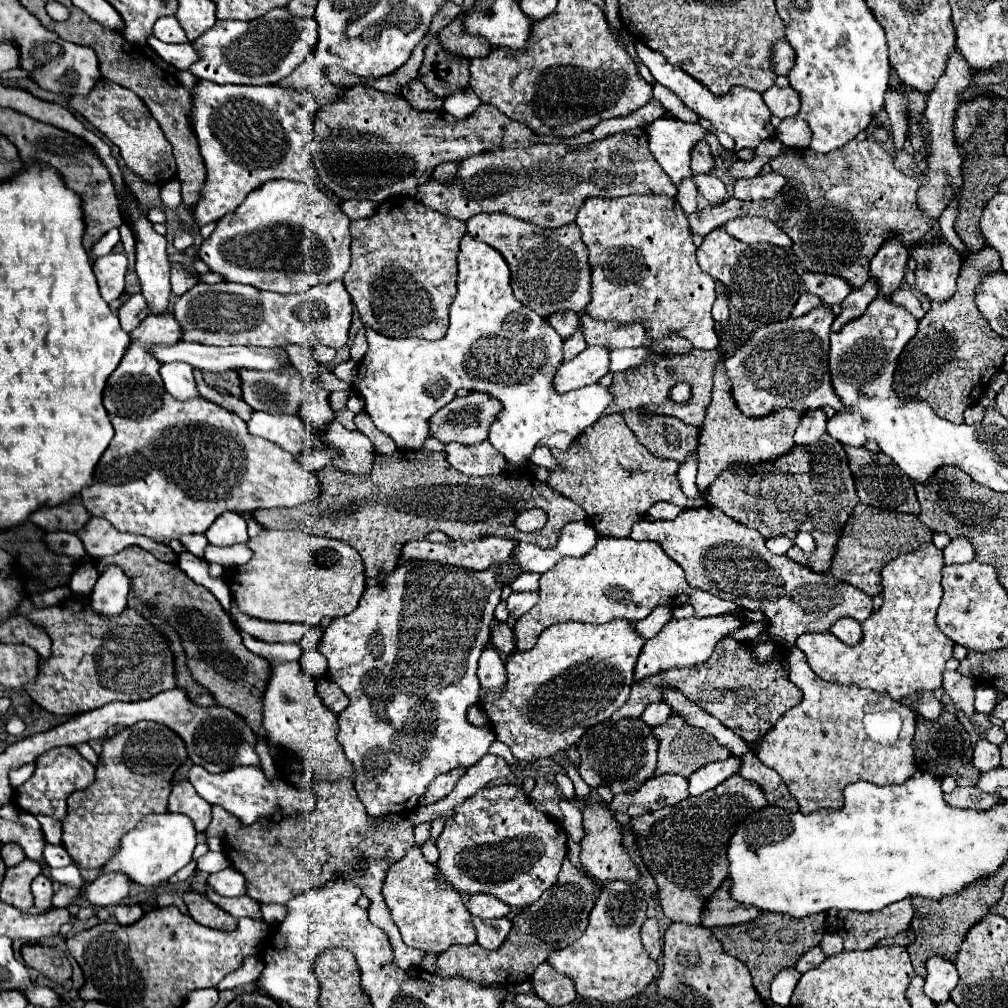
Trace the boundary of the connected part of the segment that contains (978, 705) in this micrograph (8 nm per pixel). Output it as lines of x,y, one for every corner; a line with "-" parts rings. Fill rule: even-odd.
979,684
979,686
975,688
975,710
989,714
991,708
997,704
995,696
997,696
997,692
995,692
991,686

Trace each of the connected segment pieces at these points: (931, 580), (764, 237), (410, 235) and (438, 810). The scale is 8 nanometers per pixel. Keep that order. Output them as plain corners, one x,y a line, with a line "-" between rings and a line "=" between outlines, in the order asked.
925,544
917,552
891,560
881,572
883,606
871,616
871,620
861,624
861,644
847,646
839,642
837,636
827,632
799,636
795,646
805,654
811,670
823,680
837,684
857,684
859,688
885,692
893,700
901,700
903,696
923,690
925,694
917,706
917,712
927,720
937,720
941,716
941,702
931,692
941,686
945,662
951,658
955,646
955,642
947,638
935,622
937,606
941,604
943,594
941,570
943,552
933,544
=
737,218
729,220
725,224
725,230
733,234
737,240
745,244
755,244
755,242
767,242
773,246
779,246
783,250
791,248
791,240
781,228
777,228
771,220
765,218
=
399,196
397,200
383,202
371,218
353,220
349,232
351,266
345,272
343,284
353,298
363,324
389,338
443,338
449,326
449,306
457,294
457,254
465,234
465,222
435,212
415,198
=
485,754
477,764
473,764
467,770
467,774
457,782
455,790
447,798
439,800
437,804
431,804
431,806
417,806
415,812
411,814
411,820
413,820
413,824
419,824
425,820
433,820
439,814
451,818
453,808
457,804
461,804
473,792
485,788
487,784
495,784
499,780
505,780
509,774
511,774
511,768
505,762
505,758
495,756
495,754

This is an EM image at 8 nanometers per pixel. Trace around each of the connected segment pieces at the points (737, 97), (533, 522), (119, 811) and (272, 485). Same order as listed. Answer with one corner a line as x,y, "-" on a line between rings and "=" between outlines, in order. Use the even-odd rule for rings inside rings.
635,42
635,50
637,56
641,58
641,62
649,68
649,72
653,74
653,78
667,86
671,92
675,92
691,110
697,112
697,116
707,118
715,130
723,130
727,132
733,142
735,142
735,152
743,149
755,149
763,140
771,138
775,134
775,129
771,125
771,112
765,106
763,98
759,92
743,88
743,86
733,86
727,94
717,96
713,92
709,92
707,86
699,84
699,80
695,80
693,76
689,76
687,72
683,72
681,68
669,64
665,60
665,56
653,52
651,48
647,48
643,42
=
532,508
521,512
515,520
515,526
523,532
533,532
533,530
539,530
547,522
547,515
545,512
538,508
=
141,720
141,724
133,724
133,728
125,728
115,734
111,740
103,742
103,752
99,754
101,762
97,766
95,784
87,790
73,792
69,796
69,816
63,820
63,846
79,868
85,870
101,870
121,848
121,838
135,828
135,824
149,812
167,812
167,800
171,792
171,778
177,766
187,760
185,742
163,724
153,724
=
163,396
163,408
149,418
113,418
115,438
103,452
93,484
79,496
91,516
111,522
119,532
147,536
151,540
179,540
185,534
205,534
223,512
253,512
257,508
295,508
313,502
321,494
315,472
301,466
301,460
275,444
249,434
247,424
225,408
205,400
179,402

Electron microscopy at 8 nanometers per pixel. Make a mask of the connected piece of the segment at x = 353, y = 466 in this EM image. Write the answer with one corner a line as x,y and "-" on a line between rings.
337,420
329,422
319,436
321,440
325,440
325,446
337,452
337,456
329,462
329,466
349,474
363,474
363,476
371,474
375,450
367,436
363,436
357,430
343,428

